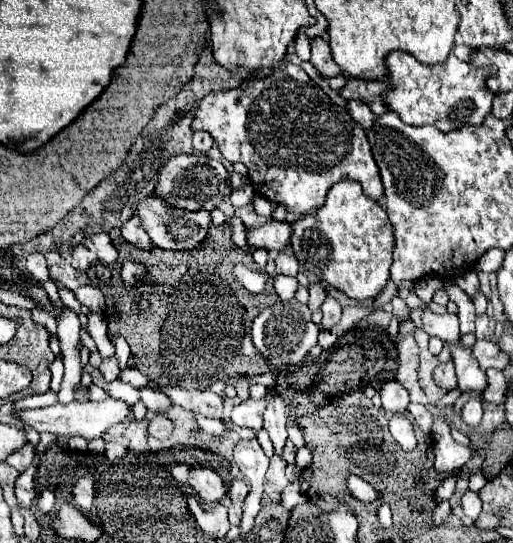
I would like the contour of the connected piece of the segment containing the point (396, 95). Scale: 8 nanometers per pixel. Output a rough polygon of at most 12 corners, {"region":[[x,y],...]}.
{"region":[[385,57],[385,105],[409,125],[481,125],[489,69]]}

